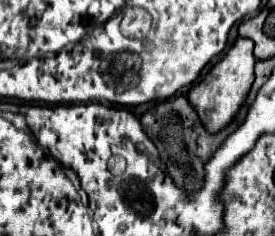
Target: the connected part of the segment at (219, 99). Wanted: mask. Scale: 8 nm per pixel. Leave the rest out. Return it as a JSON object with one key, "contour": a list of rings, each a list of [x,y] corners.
{"contour":[[[238,37],[238,41],[230,47],[230,51],[204,75],[202,81],[198,81],[190,91],[188,91],[188,99],[190,103],[196,107],[204,127],[210,133],[216,133],[218,129],[222,129],[224,125],[230,123],[230,119],[238,113],[240,105],[244,103],[250,85],[254,81],[254,43],[246,37]]]}

